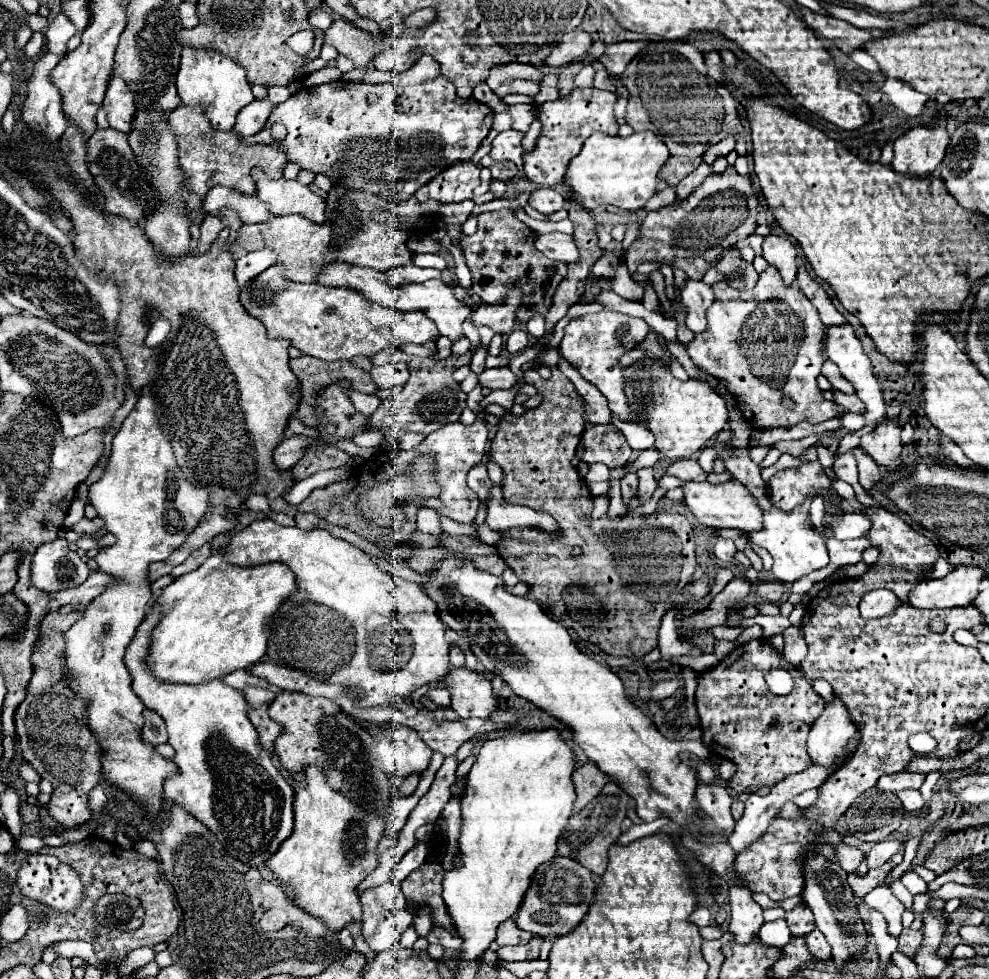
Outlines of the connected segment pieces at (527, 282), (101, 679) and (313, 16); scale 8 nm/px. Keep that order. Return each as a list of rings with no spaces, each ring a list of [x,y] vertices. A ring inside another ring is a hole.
[[[503,208],[497,212],[483,212],[477,216],[477,220],[477,232],[461,240],[467,266],[473,276],[473,292],[485,304],[497,304],[499,300],[503,300],[503,292],[507,288],[519,286],[523,294],[529,296],[529,300],[523,300],[525,308],[519,308],[517,320],[527,322],[533,314],[545,314],[551,306],[553,292],[567,274],[567,266],[549,260],[535,248],[533,232],[517,218],[513,210]]]
[[[147,386],[139,392],[135,408],[113,438],[105,476],[89,490],[89,500],[105,520],[107,532],[117,536],[113,546],[103,548],[95,556],[95,562],[101,572],[123,578],[125,584],[107,586],[107,590],[87,606],[85,616],[63,634],[67,640],[67,682],[77,696],[89,700],[87,726],[99,736],[105,752],[103,776],[141,800],[151,816],[161,810],[163,780],[175,774],[175,766],[139,738],[143,726],[141,712],[145,706],[131,690],[131,674],[123,664],[123,652],[131,642],[135,628],[143,622],[147,604],[151,604],[147,580],[149,564],[165,560],[185,542],[205,516],[209,502],[209,490],[189,482],[177,466],[171,442],[163,436],[159,416],[155,414],[155,398]],[[105,626],[109,626],[109,632]]]
[[[325,7],[318,9],[310,14],[308,20],[313,27],[325,31],[332,24],[332,18]]]

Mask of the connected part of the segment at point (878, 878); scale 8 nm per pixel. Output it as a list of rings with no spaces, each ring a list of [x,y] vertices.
[[[885,864],[885,866],[881,866],[881,868],[869,870],[869,872],[863,874],[863,876],[859,876],[857,872],[849,872],[849,886],[851,886],[853,894],[855,894],[855,896],[865,896],[867,892],[871,892],[877,884],[883,882],[883,878],[887,876],[887,872],[889,872],[891,868],[893,868],[893,866]]]

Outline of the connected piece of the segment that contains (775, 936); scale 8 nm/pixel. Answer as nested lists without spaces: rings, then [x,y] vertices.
[[[775,920],[775,922],[767,922],[761,926],[761,942],[767,946],[777,946],[783,948],[789,940],[791,940],[791,932],[785,920]]]

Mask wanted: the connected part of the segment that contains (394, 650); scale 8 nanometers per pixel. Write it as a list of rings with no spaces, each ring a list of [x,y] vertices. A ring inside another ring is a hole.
[[[273,520],[253,522],[229,540],[225,556],[231,564],[239,566],[283,562],[297,576],[299,592],[285,600],[271,622],[273,628],[267,650],[267,658],[271,662],[287,666],[287,660],[299,660],[299,652],[295,652],[291,644],[299,644],[295,636],[307,636],[307,632],[311,632],[315,612],[305,608],[311,604],[313,608],[333,608],[337,614],[347,618],[351,632],[355,632],[355,656],[351,656],[343,668],[323,672],[323,682],[351,688],[359,696],[357,706],[361,708],[379,704],[389,704],[397,710],[413,708],[413,704],[405,702],[405,696],[449,672],[449,642],[445,640],[447,626],[437,616],[437,604],[419,584],[381,570],[361,548],[331,536],[327,530],[309,532],[297,526],[281,526]],[[423,606],[429,606],[425,614]]]

